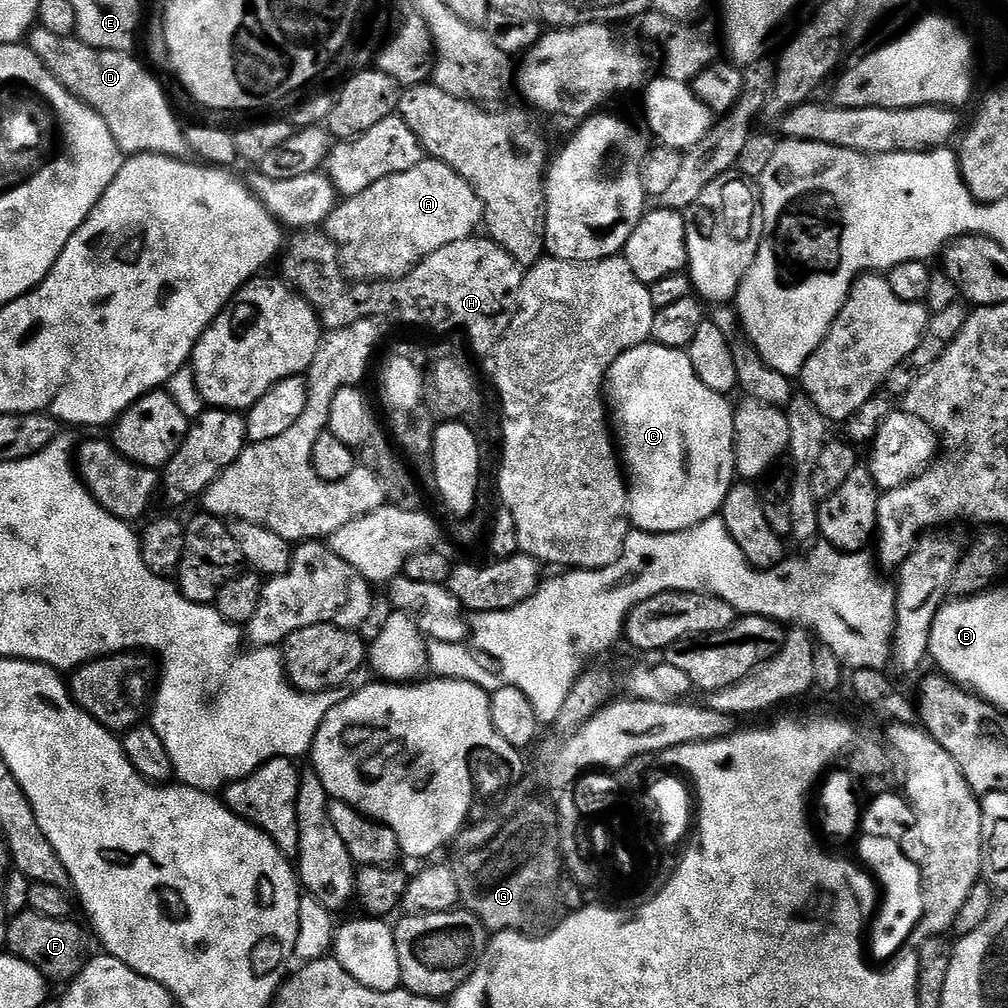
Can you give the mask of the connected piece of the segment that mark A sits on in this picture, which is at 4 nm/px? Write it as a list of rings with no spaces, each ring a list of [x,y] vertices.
[[[426,158],[422,162],[418,162],[418,166],[414,166],[414,170],[402,170],[402,174],[390,174],[386,178],[382,178],[378,182],[374,182],[374,186],[370,186],[361,196],[349,196],[337,203],[336,209],[330,214],[326,225],[326,234],[336,243],[337,249],[342,257],[342,263],[346,269],[347,275],[353,281],[379,282],[381,280],[402,280],[405,276],[409,276],[422,261],[430,254],[434,254],[443,247],[450,246],[454,242],[462,242],[469,239],[473,235],[472,232],[477,227],[481,227],[484,219],[484,203],[480,200],[472,184],[466,178],[459,176],[458,173],[450,166],[446,166],[437,160]]]

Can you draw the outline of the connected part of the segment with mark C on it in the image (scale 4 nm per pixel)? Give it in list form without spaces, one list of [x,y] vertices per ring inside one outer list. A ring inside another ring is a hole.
[[[649,342],[631,348],[614,362],[608,371],[606,400],[618,429],[622,464],[630,477],[631,523],[642,532],[685,532],[713,519],[738,480],[736,414],[733,405],[728,405],[729,397],[710,390],[698,378],[687,351]]]

